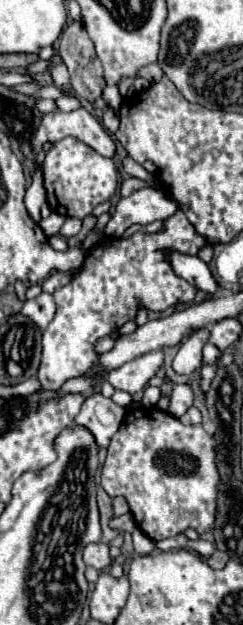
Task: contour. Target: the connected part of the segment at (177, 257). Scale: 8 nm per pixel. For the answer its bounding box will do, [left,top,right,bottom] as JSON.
[167,252,219,294]

